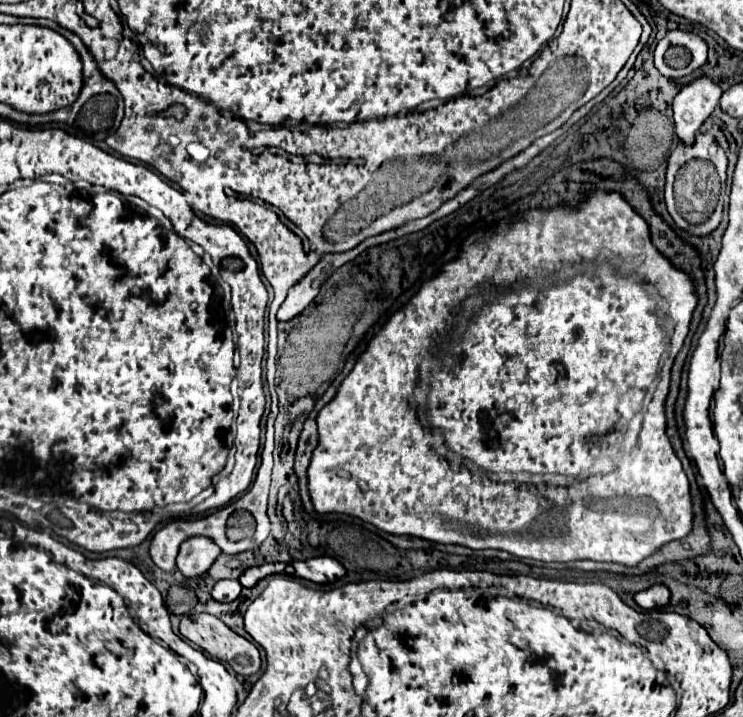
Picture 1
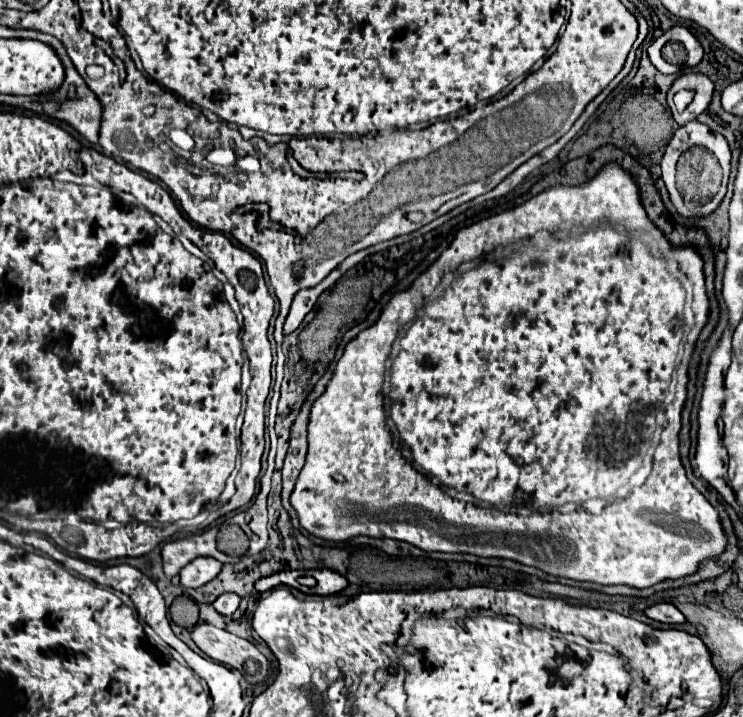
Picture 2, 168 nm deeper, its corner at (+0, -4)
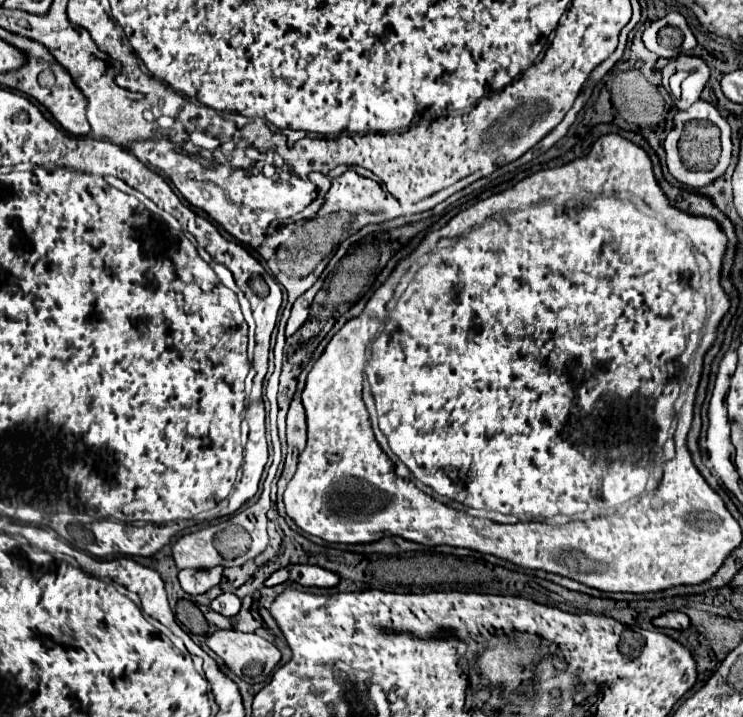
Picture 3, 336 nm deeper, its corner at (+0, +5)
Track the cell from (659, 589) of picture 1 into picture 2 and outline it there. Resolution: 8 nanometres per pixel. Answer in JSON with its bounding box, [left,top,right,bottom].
[645,602,685,624]

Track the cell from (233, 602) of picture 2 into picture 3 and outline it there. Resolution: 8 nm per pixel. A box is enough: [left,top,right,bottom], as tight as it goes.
[211,593,241,617]

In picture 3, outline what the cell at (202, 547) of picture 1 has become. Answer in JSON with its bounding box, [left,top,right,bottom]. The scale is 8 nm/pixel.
[179,567,223,595]

